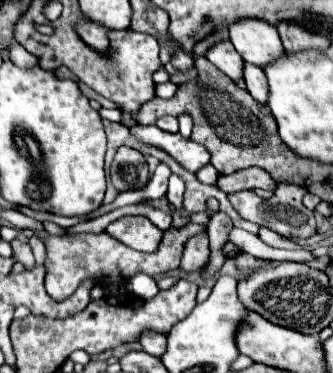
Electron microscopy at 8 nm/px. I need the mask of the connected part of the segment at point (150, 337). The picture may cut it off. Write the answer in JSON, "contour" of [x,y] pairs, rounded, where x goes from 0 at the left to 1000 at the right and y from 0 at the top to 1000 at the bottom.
{"contour":[[[429,890],[417,901],[417,922],[441,949],[459,949],[459,954],[483,954],[502,938],[502,906],[471,890]]]}

